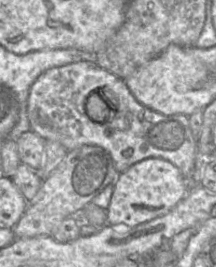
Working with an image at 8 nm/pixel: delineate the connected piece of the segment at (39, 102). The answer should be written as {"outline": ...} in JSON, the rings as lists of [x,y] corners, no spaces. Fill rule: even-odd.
{"outline":[[[93,57],[61,67],[48,69],[32,84],[27,101],[27,116],[30,128],[45,141],[60,143],[67,151],[83,145],[95,145],[105,149],[111,156],[118,173],[147,158],[162,158],[170,161],[181,171],[191,186],[195,169],[197,141],[192,133],[189,116],[184,114],[163,115],[139,103],[129,90],[124,79],[100,67]],[[92,93],[100,93],[116,111],[112,120],[97,123],[87,114],[86,103]]]}

